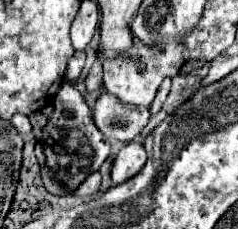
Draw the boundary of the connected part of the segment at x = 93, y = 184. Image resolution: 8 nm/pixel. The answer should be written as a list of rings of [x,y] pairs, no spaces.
[[[91,173],[77,189],[75,189],[75,197],[91,197],[93,193],[99,191],[99,185],[101,185],[101,175],[99,173]]]

